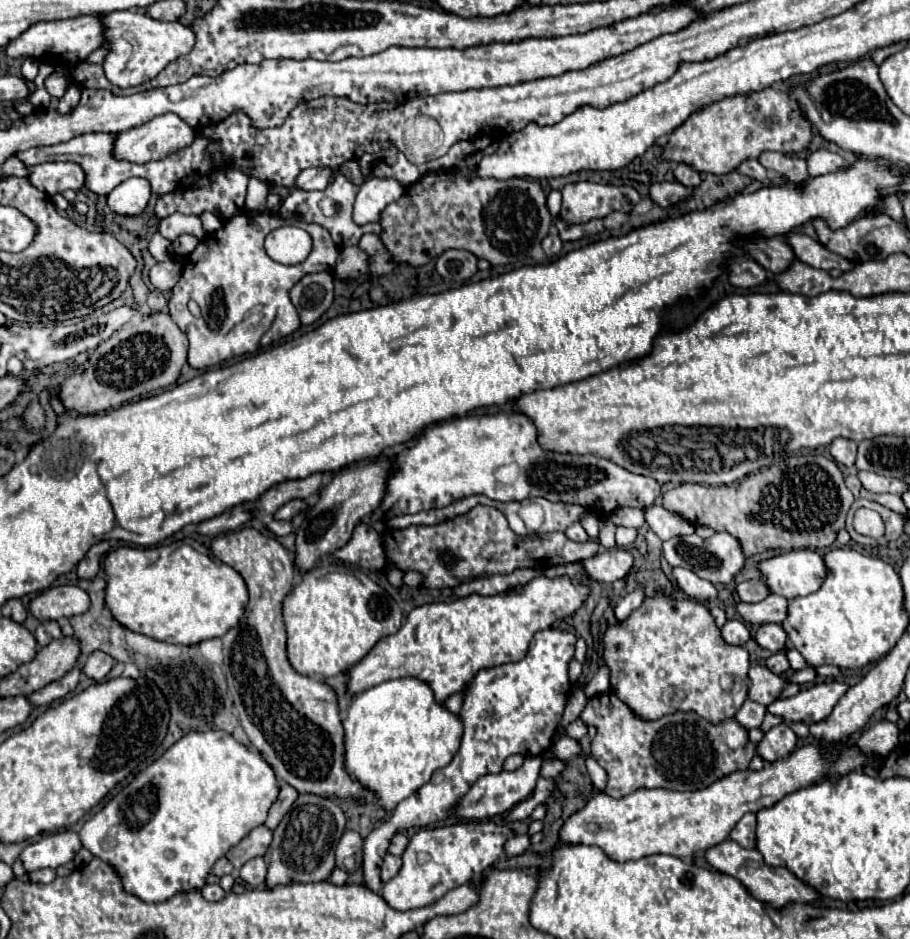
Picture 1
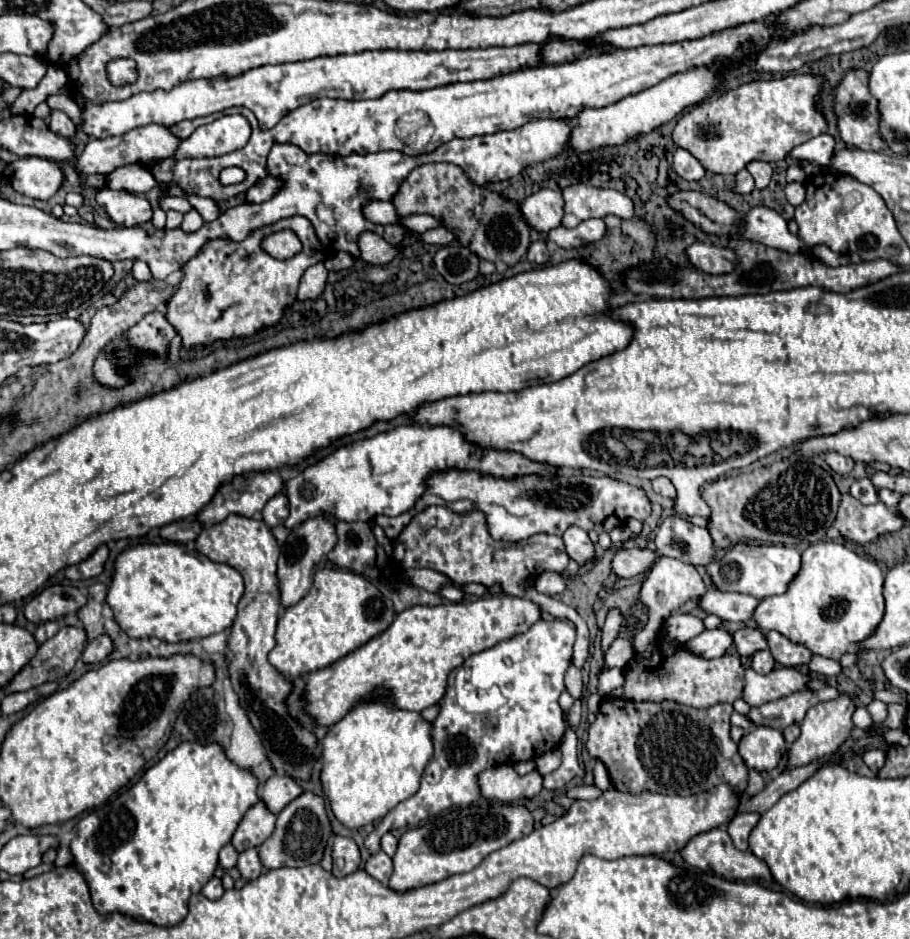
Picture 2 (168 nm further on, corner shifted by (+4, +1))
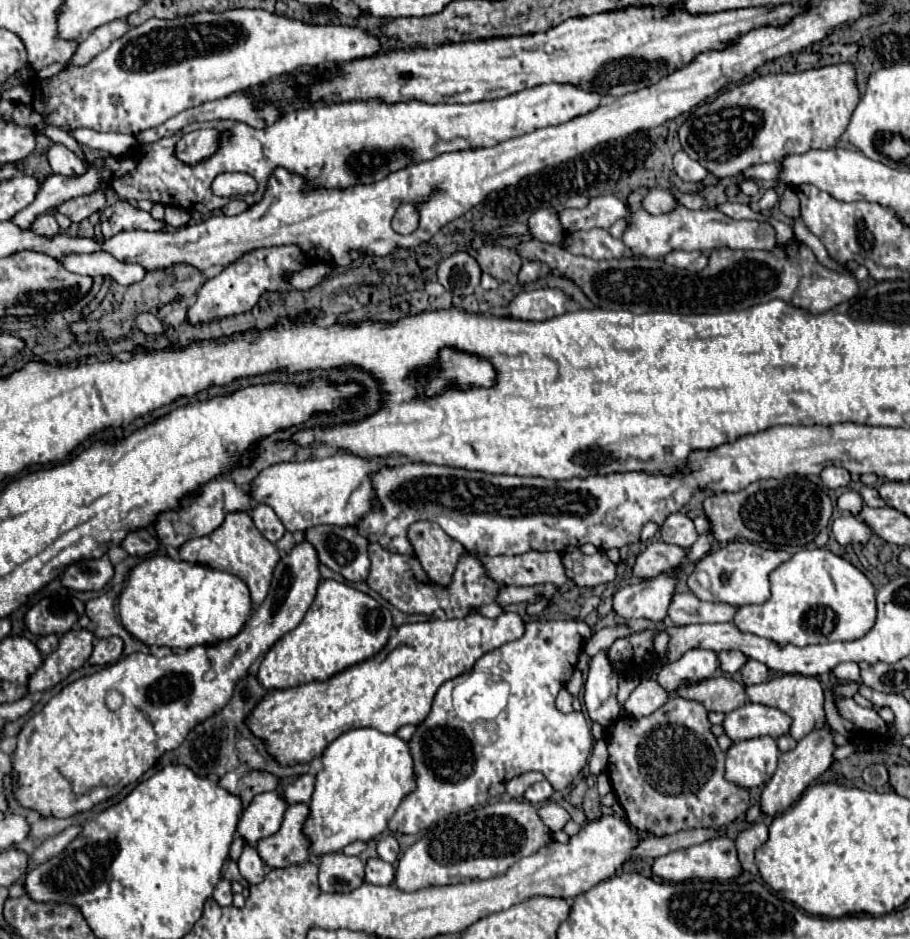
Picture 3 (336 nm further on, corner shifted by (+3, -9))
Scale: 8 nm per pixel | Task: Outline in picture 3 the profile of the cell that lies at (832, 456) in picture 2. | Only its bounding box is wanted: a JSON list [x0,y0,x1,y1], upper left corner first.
[820,466,850,488]

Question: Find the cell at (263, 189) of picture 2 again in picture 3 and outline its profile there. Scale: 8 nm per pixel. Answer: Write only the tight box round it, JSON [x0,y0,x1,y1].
[222,198,250,216]

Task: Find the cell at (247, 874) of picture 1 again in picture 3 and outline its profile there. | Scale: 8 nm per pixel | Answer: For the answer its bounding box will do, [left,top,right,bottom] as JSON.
[238,846,266,886]

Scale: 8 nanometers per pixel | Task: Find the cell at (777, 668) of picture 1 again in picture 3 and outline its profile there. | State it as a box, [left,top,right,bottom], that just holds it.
[742,660,770,684]

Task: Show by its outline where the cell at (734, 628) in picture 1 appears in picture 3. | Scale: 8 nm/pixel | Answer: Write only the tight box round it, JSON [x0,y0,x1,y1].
[658,648,718,692]

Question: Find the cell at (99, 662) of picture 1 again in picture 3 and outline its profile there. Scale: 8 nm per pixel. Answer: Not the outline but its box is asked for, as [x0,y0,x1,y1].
[90,636,122,666]

